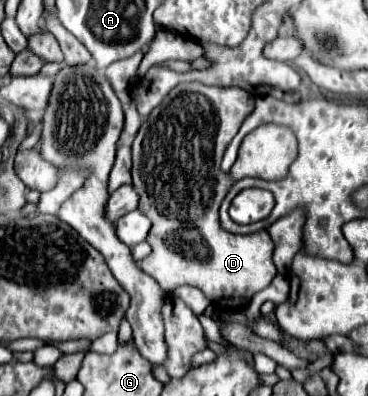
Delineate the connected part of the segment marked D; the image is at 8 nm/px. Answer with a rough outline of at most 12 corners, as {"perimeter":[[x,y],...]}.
{"perimeter":[[181,83],[133,141],[167,293],[245,309],[277,275],[267,231],[219,225],[221,157],[253,107]]}

